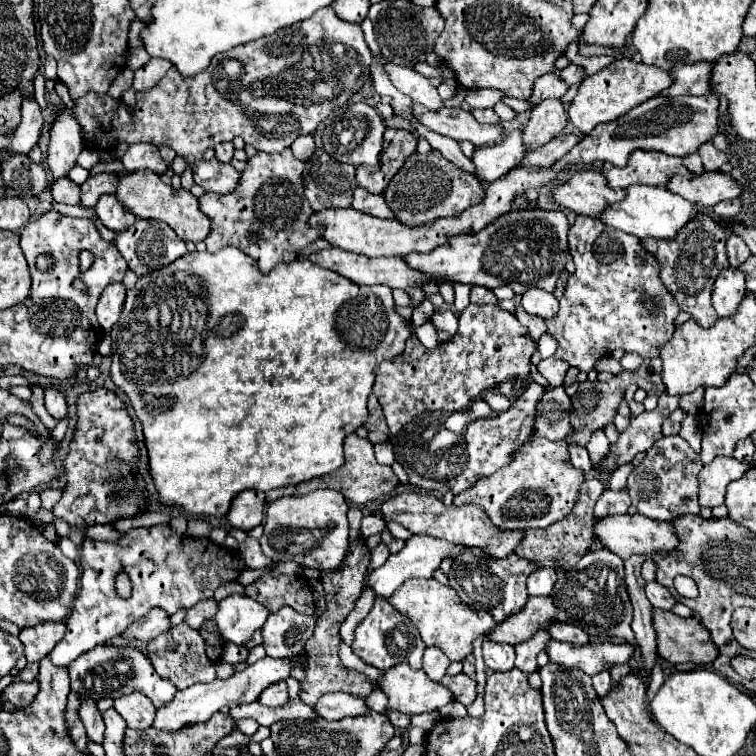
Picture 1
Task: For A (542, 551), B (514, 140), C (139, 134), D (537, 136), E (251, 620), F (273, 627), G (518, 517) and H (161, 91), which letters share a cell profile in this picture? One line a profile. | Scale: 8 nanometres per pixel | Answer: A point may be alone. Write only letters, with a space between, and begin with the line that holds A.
A
B
C H
D
E
F
G

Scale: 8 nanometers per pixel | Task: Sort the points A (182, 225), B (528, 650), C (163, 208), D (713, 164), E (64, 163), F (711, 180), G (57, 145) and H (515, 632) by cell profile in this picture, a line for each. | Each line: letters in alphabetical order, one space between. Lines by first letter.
A C
B
D
E G
F
H

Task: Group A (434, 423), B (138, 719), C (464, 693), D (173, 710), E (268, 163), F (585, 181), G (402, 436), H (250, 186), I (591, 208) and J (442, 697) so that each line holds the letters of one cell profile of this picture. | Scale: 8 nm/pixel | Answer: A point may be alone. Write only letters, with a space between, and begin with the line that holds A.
A G
B
C
D
E H
F I
J

